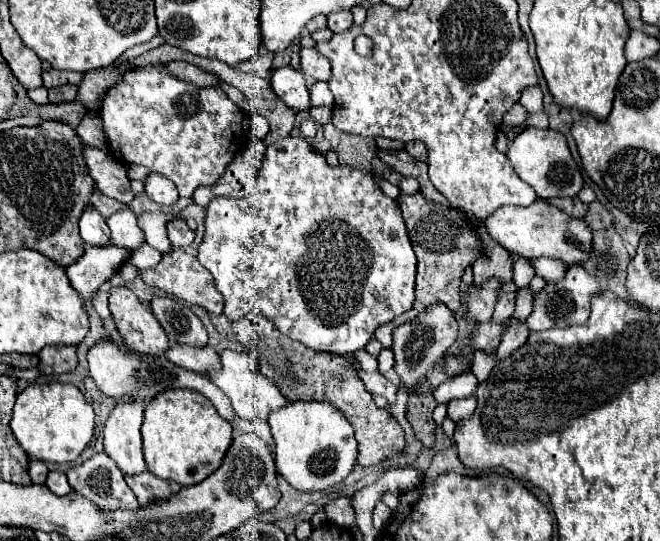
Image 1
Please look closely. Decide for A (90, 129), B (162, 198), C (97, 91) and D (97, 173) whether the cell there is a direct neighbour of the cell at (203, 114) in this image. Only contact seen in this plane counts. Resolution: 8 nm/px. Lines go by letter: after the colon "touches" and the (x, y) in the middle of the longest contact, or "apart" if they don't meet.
A: touches (101, 129)
B: touches (168, 180)
C: touches (109, 86)
D: touches (115, 158)

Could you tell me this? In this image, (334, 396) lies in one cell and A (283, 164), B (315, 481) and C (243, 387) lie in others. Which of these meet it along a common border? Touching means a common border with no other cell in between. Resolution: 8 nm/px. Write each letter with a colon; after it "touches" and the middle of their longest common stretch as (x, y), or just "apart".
A: touches (301, 342)
B: touches (341, 413)
C: touches (267, 376)

